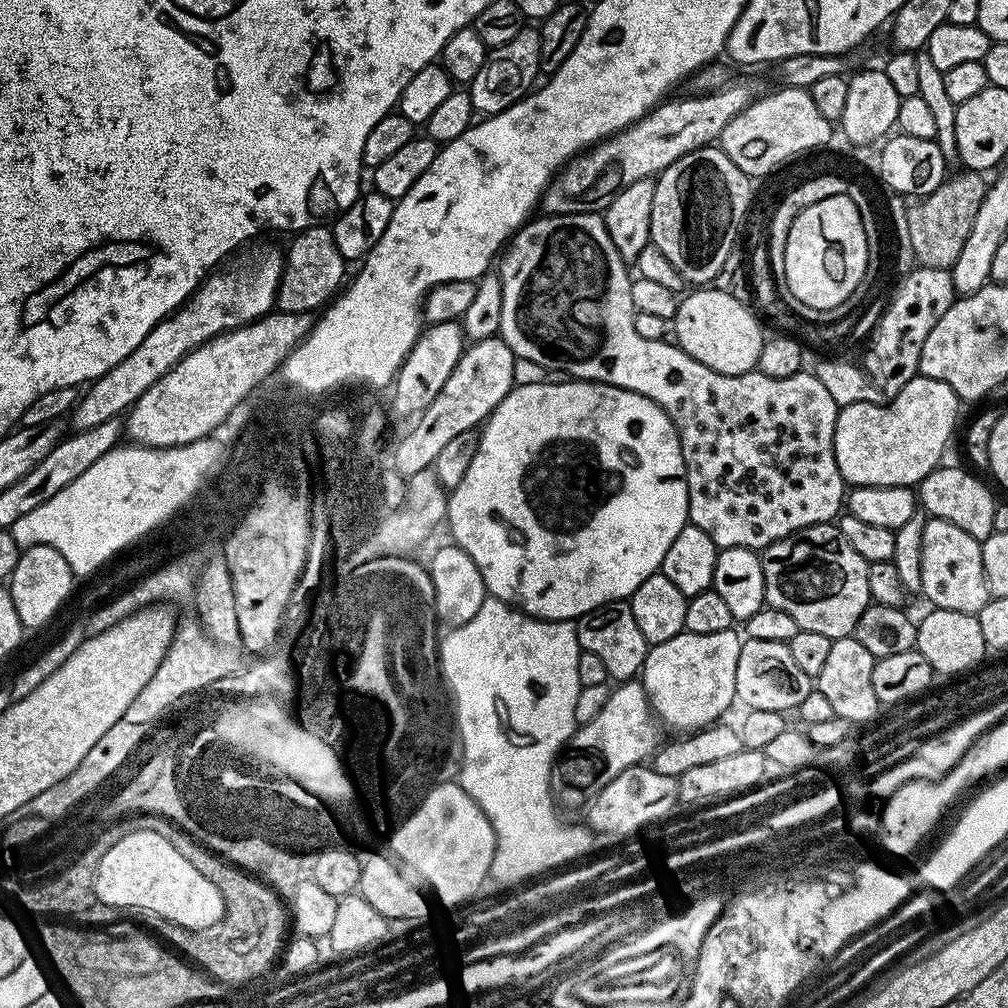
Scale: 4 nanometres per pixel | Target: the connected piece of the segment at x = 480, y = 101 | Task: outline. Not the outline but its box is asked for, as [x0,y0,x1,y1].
[467,26,540,114]

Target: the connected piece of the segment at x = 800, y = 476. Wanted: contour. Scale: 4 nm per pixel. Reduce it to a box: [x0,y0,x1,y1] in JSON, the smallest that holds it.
[498,213,846,550]

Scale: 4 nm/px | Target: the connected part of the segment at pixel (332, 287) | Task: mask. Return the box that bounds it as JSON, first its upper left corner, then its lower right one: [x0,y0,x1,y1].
[276,227,346,314]

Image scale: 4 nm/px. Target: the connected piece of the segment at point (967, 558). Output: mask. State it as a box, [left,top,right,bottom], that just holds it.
[920,519,990,614]

